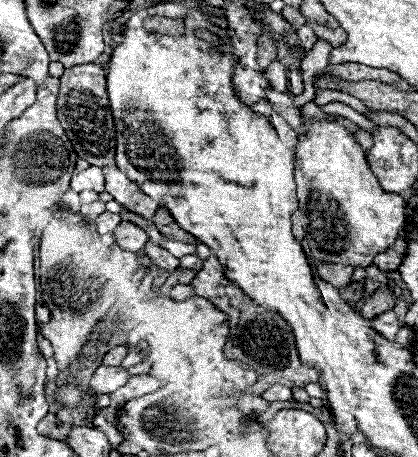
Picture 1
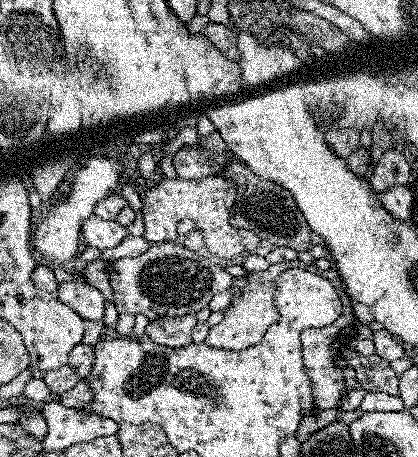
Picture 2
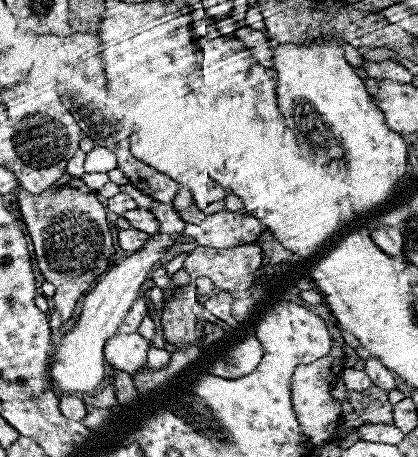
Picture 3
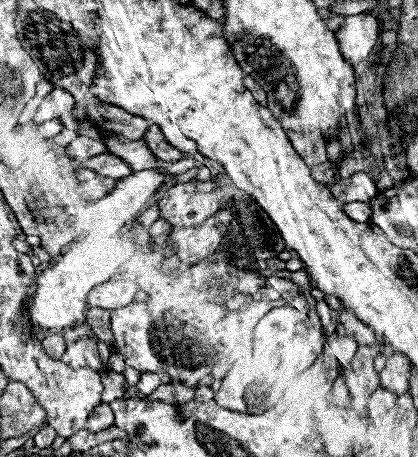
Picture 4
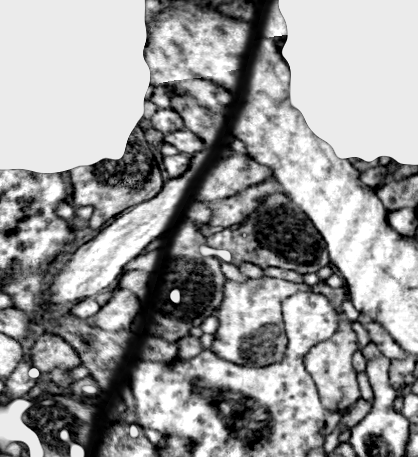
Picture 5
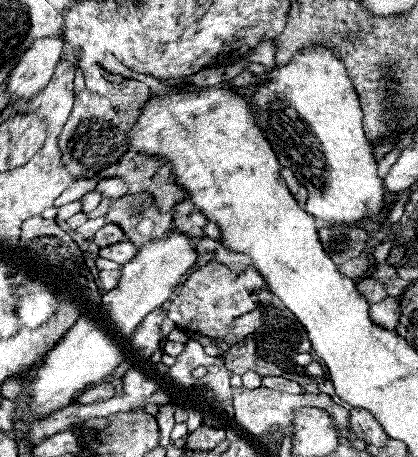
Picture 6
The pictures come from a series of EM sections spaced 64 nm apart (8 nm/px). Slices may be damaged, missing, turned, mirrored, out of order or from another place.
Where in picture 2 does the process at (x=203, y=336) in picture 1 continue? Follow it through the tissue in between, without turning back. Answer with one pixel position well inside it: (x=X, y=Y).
(x=209, y=202)

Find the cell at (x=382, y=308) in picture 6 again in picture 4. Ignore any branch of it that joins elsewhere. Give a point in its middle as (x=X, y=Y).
(x=359, y=212)

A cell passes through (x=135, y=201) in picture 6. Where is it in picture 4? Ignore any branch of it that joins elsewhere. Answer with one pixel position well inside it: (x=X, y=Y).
(x=138, y=155)

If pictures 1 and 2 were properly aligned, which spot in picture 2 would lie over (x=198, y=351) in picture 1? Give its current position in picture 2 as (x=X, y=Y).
(x=206, y=223)

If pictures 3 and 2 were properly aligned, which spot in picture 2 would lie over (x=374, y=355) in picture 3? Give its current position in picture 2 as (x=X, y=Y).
(x=379, y=324)

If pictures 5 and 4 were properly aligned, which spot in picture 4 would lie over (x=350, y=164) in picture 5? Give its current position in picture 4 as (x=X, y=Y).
(x=298, y=155)

